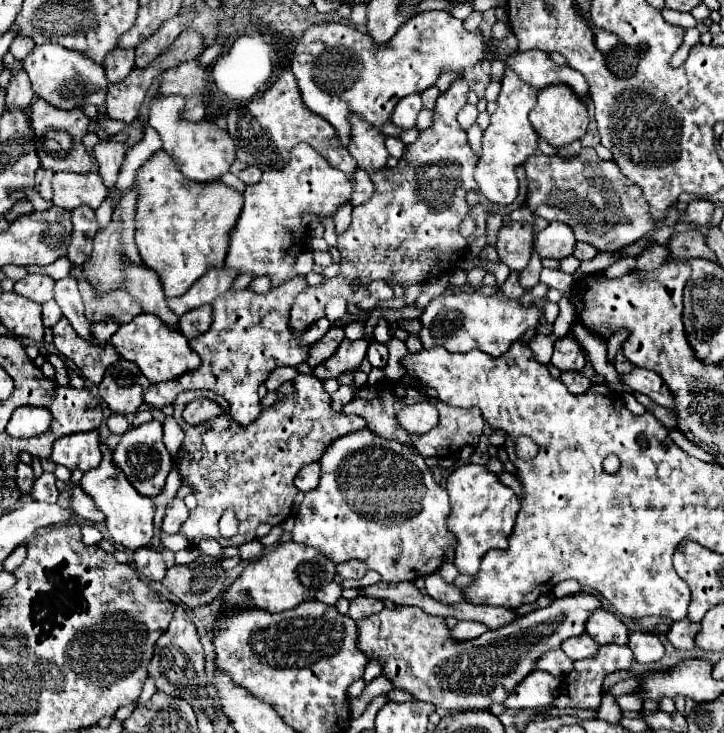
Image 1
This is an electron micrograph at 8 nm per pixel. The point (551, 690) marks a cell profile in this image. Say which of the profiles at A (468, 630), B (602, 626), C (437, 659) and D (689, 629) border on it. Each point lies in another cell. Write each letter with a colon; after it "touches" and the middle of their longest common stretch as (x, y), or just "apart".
A: apart
B: apart
C: touches (518, 685)
D: apart

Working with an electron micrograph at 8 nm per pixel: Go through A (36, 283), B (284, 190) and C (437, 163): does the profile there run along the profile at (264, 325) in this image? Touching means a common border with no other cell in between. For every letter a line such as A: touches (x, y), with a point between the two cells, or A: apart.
A: apart
B: touches (285, 282)
C: touches (289, 315)

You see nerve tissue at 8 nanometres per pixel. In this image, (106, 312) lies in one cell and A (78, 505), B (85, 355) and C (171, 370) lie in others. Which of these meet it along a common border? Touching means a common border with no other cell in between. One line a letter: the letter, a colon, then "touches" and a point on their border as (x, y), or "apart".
A: apart
B: apart
C: touches (131, 319)

